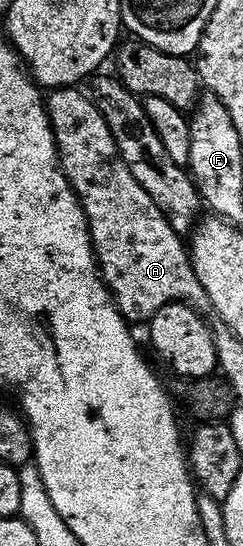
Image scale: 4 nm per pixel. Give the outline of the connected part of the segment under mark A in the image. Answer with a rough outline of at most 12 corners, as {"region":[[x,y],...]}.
{"region":[[77,87],[46,98],[60,168],[129,323],[209,309],[185,239]]}

